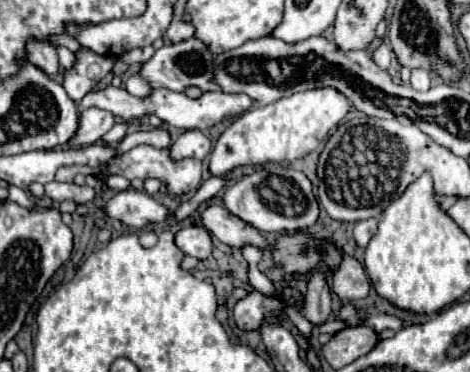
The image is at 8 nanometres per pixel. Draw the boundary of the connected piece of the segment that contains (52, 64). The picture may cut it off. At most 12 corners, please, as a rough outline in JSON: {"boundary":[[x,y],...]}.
{"boundary":[[28,44],[28,60],[52,80],[60,80],[56,48]]}

